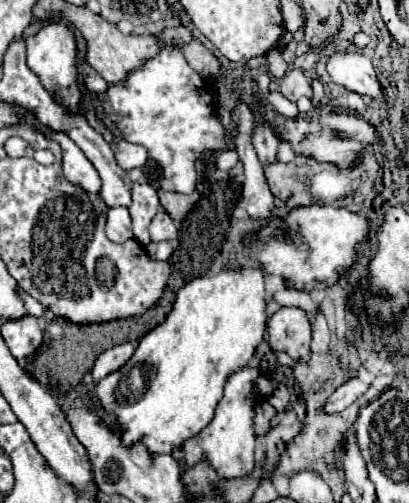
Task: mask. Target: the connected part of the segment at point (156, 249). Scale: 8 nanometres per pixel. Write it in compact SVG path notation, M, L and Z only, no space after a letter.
M163 240L163 242L151 242L147 246L147 254L153 258L153 260L167 260L173 252L173 242L169 240Z

